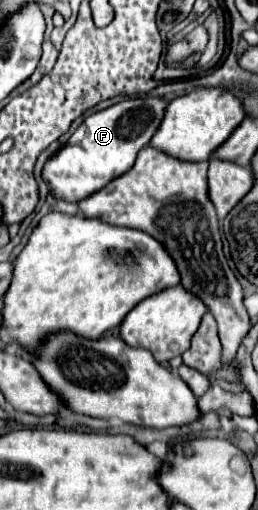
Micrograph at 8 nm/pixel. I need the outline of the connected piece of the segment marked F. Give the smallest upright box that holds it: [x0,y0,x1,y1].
[42,96,168,202]

